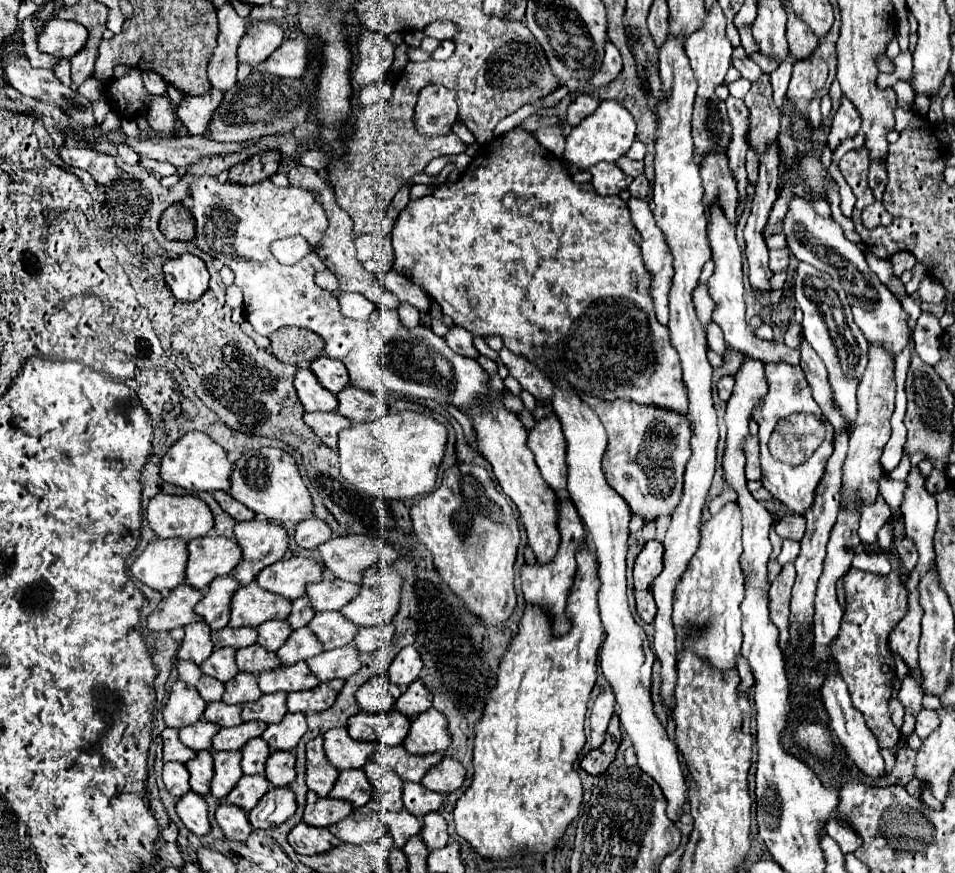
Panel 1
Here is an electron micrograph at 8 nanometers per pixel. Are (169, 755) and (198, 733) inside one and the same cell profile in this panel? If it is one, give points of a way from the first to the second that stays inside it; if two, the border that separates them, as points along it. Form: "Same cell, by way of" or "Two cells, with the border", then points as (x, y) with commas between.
Two cells, with the border (179, 730), (179, 740), (183, 744), (185, 744), (185, 746), (188, 746), (191, 750), (194, 750), (196, 753)

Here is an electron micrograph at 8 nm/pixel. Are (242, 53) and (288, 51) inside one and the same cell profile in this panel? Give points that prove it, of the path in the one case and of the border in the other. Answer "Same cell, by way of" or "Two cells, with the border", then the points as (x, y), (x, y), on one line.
Two cells, with the border (261, 66), (262, 63), (275, 50), (277, 50), (279, 46), (281, 46), (286, 37)

